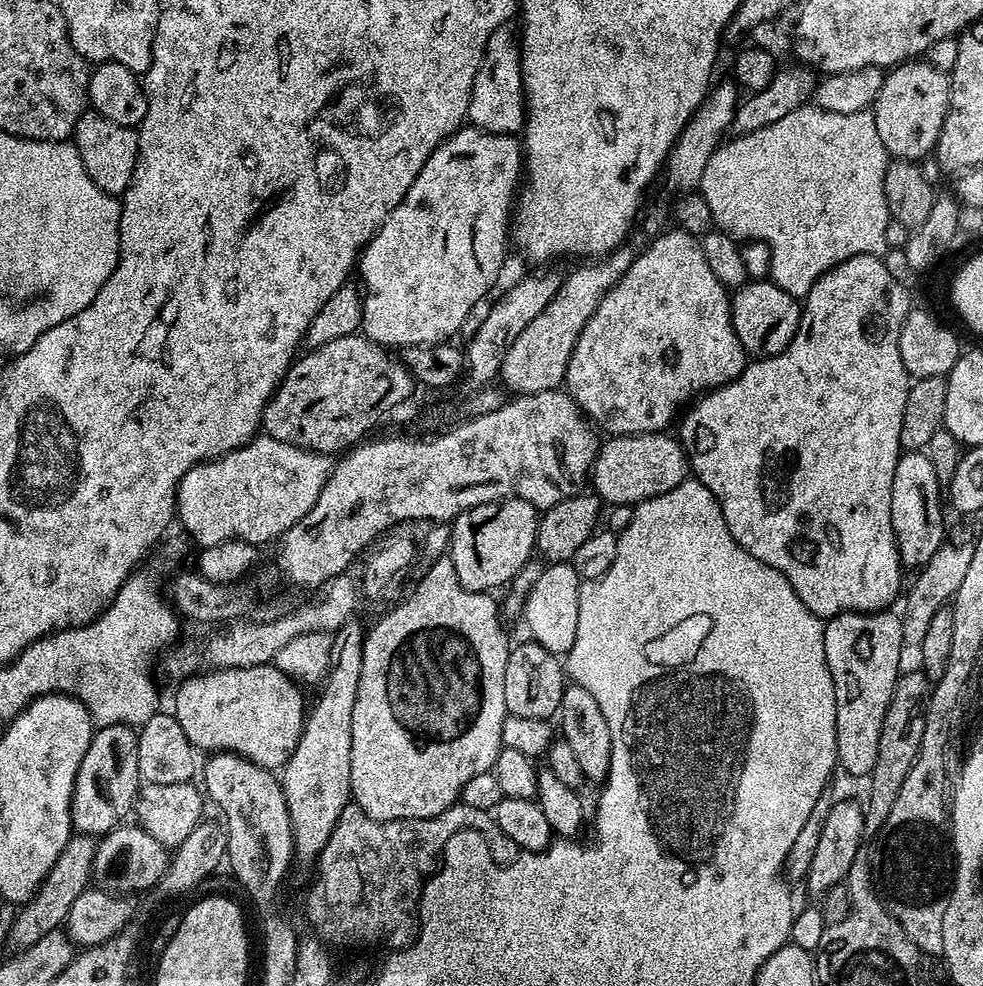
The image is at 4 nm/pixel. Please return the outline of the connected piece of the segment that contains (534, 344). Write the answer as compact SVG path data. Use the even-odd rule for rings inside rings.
M621 246L592 263L574 269L561 281L554 298L538 317L519 334L503 356L499 379L503 387L517 395L540 393L542 390L557 389L564 380L569 366L570 354L585 328L586 322L600 305L602 298L620 280L635 260L635 251ZM586 264L592 264L590 266Z

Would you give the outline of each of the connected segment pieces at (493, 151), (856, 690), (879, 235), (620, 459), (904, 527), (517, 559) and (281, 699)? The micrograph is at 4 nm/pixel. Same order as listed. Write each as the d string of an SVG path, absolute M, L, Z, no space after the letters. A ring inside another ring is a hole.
M462 126L453 136L449 136L426 158L422 170L418 170L418 178L414 178L414 186L406 190L402 202L394 206L394 210L382 222L382 226L370 238L370 242L364 246L358 261L358 276L364 279L362 291L364 293L364 309L362 310L363 335L367 336L374 343L383 346L415 345L415 344L439 344L453 339L452 335L459 333L463 323L473 315L476 303L491 290L504 268L504 251L510 248L510 213L514 208L514 201L518 195L518 189L522 183L522 169L524 166L524 153L522 144L515 135L494 134L484 132L481 128Z
M892 610L843 612L824 624L826 666L834 682L836 703L836 762L839 771L848 776L867 778L872 775L874 762L878 762L882 721L896 679L902 674L900 651L905 648L900 616Z
M805 106L799 108L798 110L794 110L790 114L786 114L786 118L778 118L778 122L770 122L770 126L762 126L760 130L754 130L750 134L746 134L745 136L733 135L727 142L724 142L717 149L713 157L710 158L709 162L706 164L705 173L702 174L701 182L698 187L699 195L704 197L704 201L706 202L706 206L710 210L710 214L712 215L713 225L721 232L727 232L729 236L735 238L740 242L747 242L749 240L760 240L764 245L767 246L770 252L770 266L772 267L770 273L770 279L773 284L778 285L782 290L786 290L786 294L790 294L791 296L797 298L807 297L809 290L814 286L814 282L821 276L822 274L826 274L830 271L834 266L838 266L842 263L846 258L850 258L851 256L878 256L883 257L885 253L889 251L886 246L886 226L890 223L890 217L888 214L888 203L886 202L886 194L884 193L884 178L886 176L886 170L888 169L888 165L890 163L890 157L888 155L888 151L886 150L886 146L882 146L882 138L878 138L878 126L874 122L874 118L872 117L871 111L866 112L855 112L854 114L836 114L834 112L827 112L826 110L822 110L821 108L815 106Z
M667 431L643 432L637 436L614 436L599 445L596 460L592 463L590 484L595 495L599 496L605 505L613 506L627 504L638 505L644 500L654 498L658 494L666 494L666 490L674 490L689 475L688 457L684 454L684 447L675 435L668 436Z
M924 450L919 452L905 451L894 470L894 482L892 483L892 497L890 498L890 514L892 525L896 535L896 549L900 555L900 563L905 569L919 570L923 568L930 558L940 549L946 539L946 527L944 528L944 512L940 509L942 504L942 485L934 474L934 466Z
M495 500L457 516L450 524L450 555L458 582L466 590L487 593L511 584L525 562L533 559L537 523L537 508L525 500Z
M275 663L249 668L218 668L205 673L205 676L196 674L185 679L181 683L184 685L176 692L174 715L178 726L182 726L183 732L186 733L186 738L190 738L192 747L204 754L233 752L236 756L246 758L263 768L283 769L294 754L299 738L304 732L305 689Z

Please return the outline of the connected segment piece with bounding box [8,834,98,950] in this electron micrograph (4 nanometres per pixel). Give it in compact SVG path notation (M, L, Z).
M83 834L73 835L72 839L60 855L60 860L52 867L52 872L44 879L40 889L32 895L32 899L19 909L20 912L12 920L12 929L8 932L8 940L13 949L29 948L46 934L57 931L67 921L70 906L74 906L74 898L82 894L90 886L88 879L93 879L96 863L97 841Z

